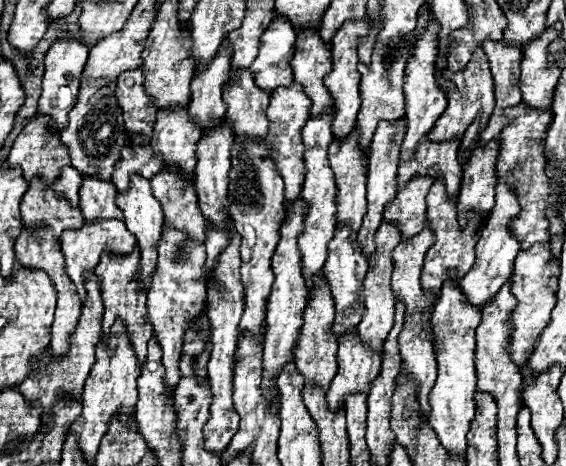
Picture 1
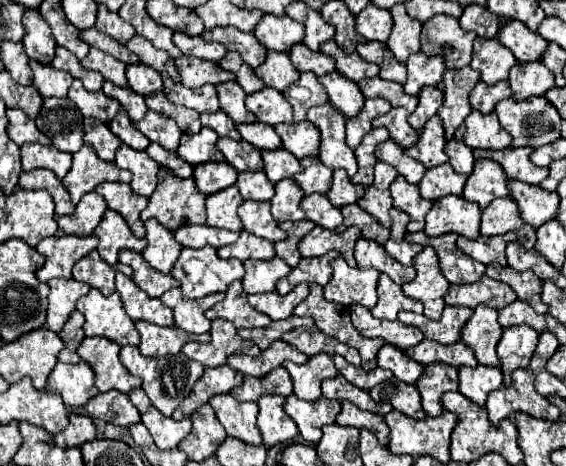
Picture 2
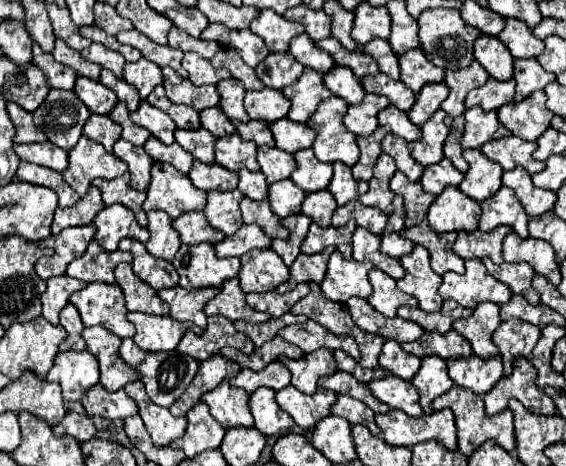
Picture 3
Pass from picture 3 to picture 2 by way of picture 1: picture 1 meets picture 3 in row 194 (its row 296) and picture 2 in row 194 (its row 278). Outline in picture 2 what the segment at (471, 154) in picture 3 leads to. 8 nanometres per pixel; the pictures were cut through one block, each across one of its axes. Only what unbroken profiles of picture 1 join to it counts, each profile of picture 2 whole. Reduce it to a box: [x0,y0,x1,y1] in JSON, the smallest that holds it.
[462,158,508,210]

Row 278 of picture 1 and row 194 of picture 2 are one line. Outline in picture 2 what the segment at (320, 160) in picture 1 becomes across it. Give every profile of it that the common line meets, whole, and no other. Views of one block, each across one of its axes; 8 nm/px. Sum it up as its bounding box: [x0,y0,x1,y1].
[294,156,332,194]

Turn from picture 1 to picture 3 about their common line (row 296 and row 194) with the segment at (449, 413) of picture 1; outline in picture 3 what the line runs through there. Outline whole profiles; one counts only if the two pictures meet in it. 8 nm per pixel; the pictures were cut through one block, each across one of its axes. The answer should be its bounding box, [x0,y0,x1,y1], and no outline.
[426,186,480,234]

